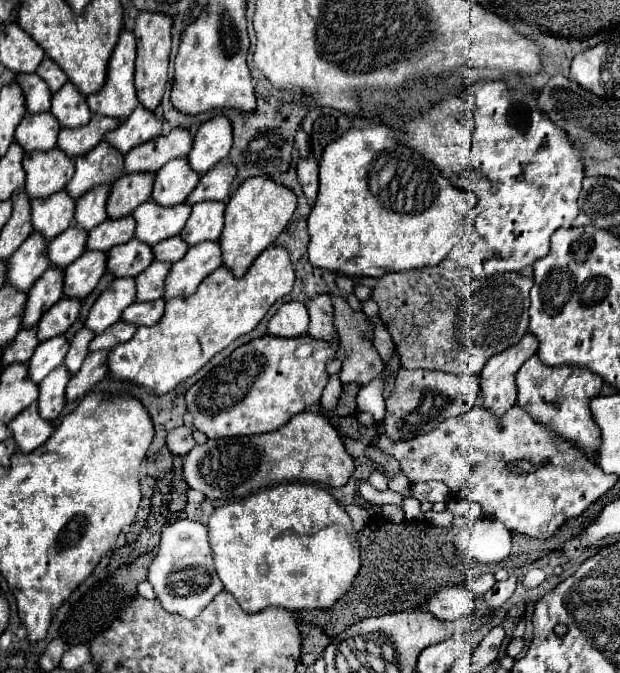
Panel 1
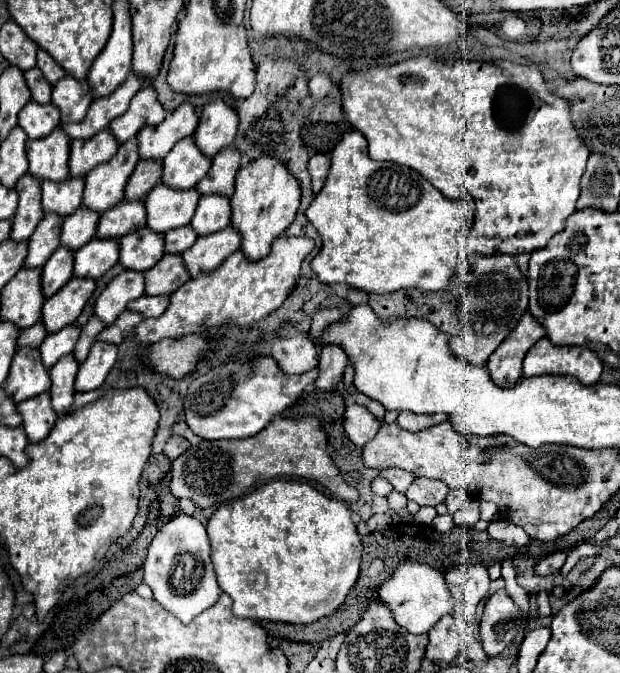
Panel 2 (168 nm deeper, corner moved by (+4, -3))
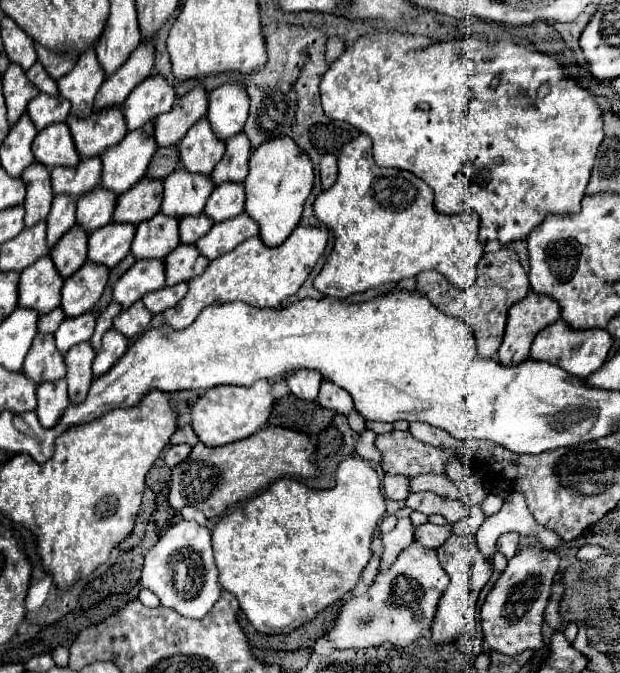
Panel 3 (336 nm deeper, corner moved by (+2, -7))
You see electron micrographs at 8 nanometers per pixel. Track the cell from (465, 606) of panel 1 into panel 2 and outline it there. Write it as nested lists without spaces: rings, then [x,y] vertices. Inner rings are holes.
[[[406,562],[398,566],[396,574],[380,588],[380,600],[382,604],[390,606],[396,622],[412,634],[426,634],[442,616],[452,614],[454,608],[454,600],[444,584],[444,576],[422,562]]]

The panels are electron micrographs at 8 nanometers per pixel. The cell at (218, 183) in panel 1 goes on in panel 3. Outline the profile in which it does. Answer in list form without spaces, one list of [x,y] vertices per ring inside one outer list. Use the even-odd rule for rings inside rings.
[[[244,132],[230,138],[230,142],[226,142],[226,154],[222,156],[222,160],[212,170],[212,180],[216,184],[244,182],[244,178],[248,174],[250,148],[252,148],[250,140],[246,138]]]

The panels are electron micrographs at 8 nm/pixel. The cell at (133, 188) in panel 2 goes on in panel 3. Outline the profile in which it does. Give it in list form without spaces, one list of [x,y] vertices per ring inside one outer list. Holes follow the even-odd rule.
[[[164,146],[156,150],[146,174],[150,178],[166,178],[176,168],[178,168],[178,146]]]

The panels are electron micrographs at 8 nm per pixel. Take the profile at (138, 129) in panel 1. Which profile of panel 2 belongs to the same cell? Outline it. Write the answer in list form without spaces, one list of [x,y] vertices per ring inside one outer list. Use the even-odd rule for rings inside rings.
[[[144,86],[136,98],[132,98],[130,108],[108,128],[118,144],[134,138],[144,126],[158,126],[164,120],[164,108],[156,100],[156,92],[152,86]]]

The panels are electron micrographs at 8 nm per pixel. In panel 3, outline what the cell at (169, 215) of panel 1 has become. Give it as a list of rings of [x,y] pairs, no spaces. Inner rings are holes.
[[[178,168],[164,178],[162,212],[178,218],[198,216],[214,188],[210,176],[202,178],[202,174],[190,174],[188,170]]]

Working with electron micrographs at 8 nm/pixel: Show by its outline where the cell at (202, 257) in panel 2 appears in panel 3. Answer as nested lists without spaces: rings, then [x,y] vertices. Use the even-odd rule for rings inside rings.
[[[242,212],[238,218],[230,218],[230,222],[214,224],[210,232],[196,242],[196,246],[208,260],[214,260],[252,236],[258,236],[258,224],[246,212]]]

